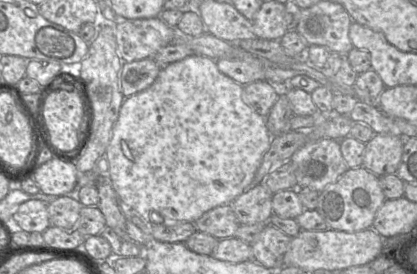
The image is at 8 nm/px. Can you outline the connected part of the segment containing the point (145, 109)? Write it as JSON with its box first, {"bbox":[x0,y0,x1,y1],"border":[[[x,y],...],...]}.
{"bbox":[105,55,272,225],"border":[[[192,55],[163,67],[151,86],[134,95],[125,97],[105,151],[105,172],[111,179],[113,189],[120,203],[134,209],[148,223],[152,225],[177,224],[180,222],[194,223],[205,212],[217,206],[231,204],[254,184],[256,172],[264,154],[270,147],[272,137],[267,127],[266,117],[255,112],[245,102],[243,86],[223,74],[218,69],[215,60],[201,55]]]}

